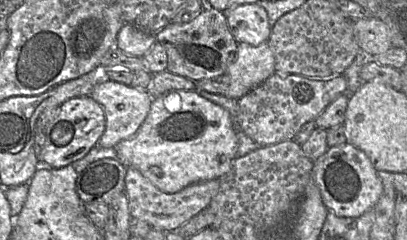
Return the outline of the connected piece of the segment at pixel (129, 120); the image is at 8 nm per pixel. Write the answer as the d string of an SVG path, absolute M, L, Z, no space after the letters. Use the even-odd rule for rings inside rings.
M110 80L99 81L90 97L99 103L105 112L105 130L98 141L98 145L103 148L115 147L120 141L132 137L147 117L153 99L146 89Z

